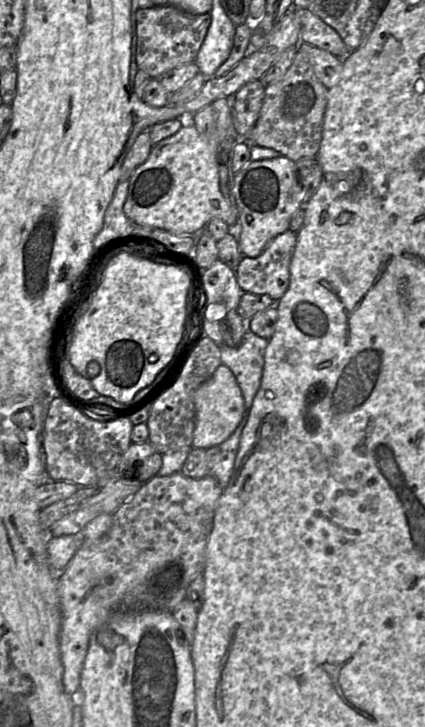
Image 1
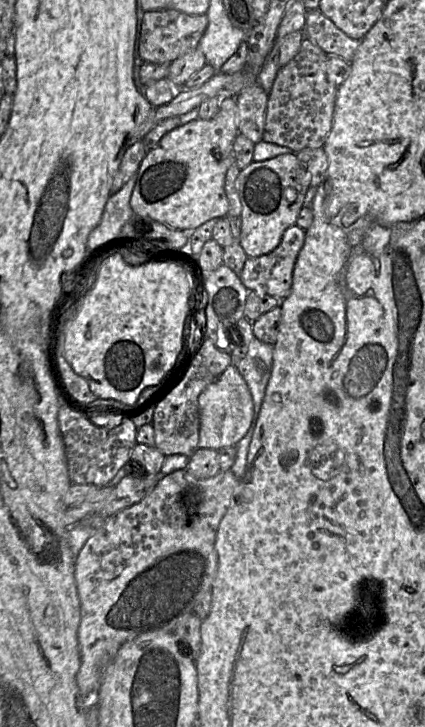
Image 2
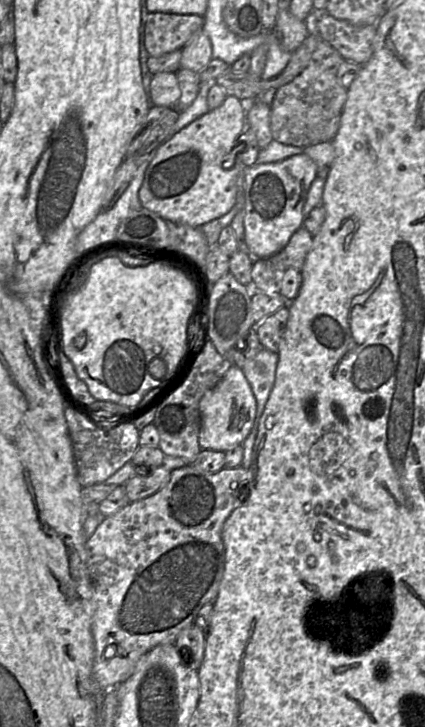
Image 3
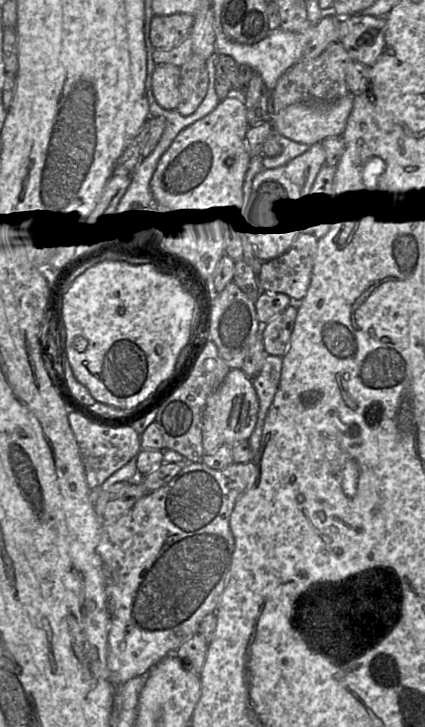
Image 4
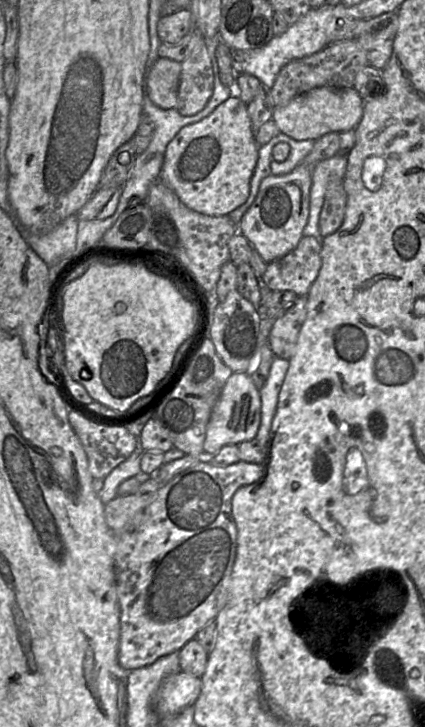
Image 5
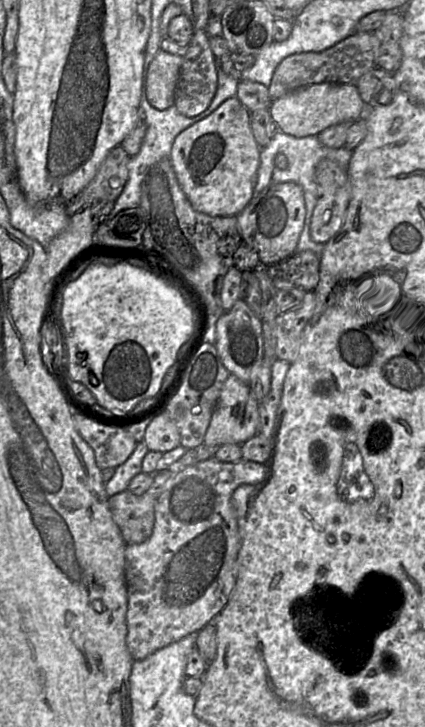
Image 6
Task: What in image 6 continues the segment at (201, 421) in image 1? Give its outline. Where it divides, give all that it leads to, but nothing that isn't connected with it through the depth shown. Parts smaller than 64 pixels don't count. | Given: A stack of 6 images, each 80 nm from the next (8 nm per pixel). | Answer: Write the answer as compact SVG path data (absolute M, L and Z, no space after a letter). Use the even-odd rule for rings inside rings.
M230 374L221 389L216 407L208 426L204 444L220 447L225 444L240 444L255 436L259 431L260 416L257 401L248 383Z

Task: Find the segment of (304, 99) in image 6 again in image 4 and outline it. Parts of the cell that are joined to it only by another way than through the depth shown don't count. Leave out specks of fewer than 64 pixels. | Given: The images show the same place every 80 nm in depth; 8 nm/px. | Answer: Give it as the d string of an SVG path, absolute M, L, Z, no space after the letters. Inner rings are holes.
M350 94L331 103L295 103L273 114L270 122L273 130L298 143L312 146L326 138L342 136L352 111L353 96Z

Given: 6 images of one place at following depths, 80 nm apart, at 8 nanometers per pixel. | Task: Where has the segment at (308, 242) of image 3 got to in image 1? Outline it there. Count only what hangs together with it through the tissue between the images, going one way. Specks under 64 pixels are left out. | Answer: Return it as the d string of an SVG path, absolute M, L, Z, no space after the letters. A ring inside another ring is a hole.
M287 229L273 238L257 257L243 257L236 269L242 291L266 294L277 302L289 286L290 262L297 232Z

